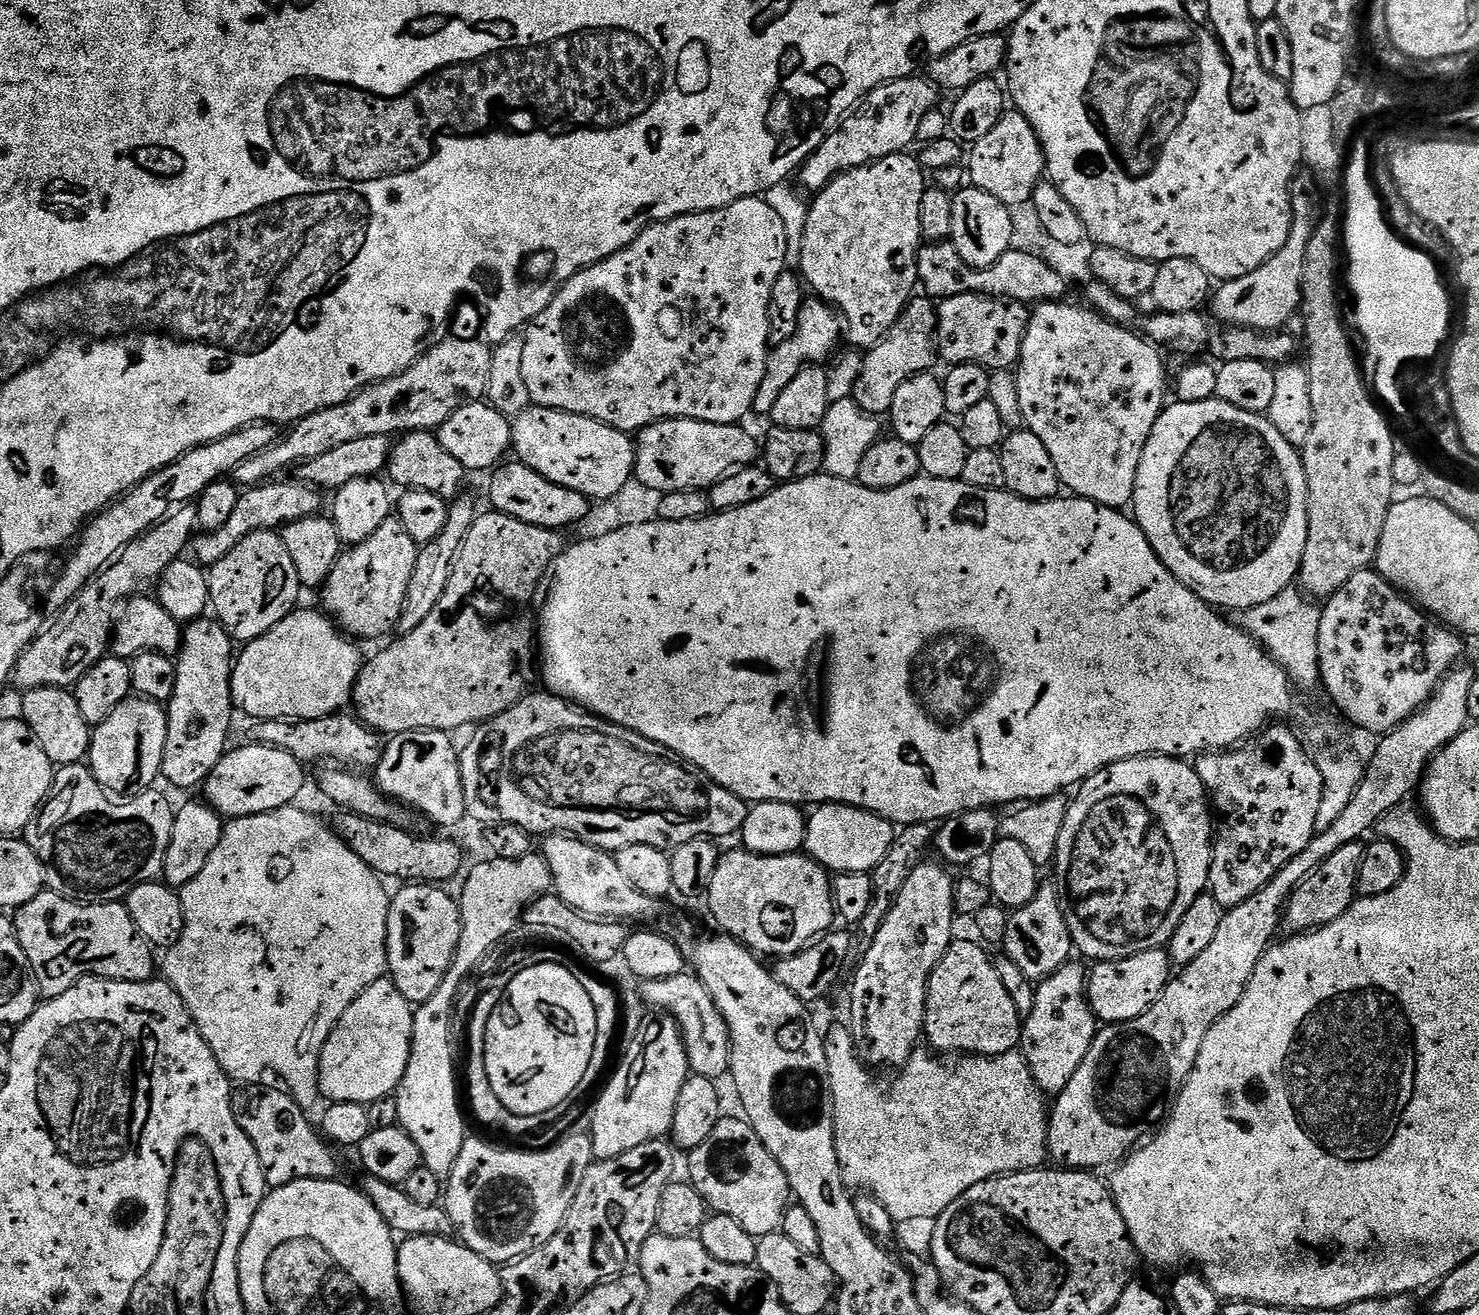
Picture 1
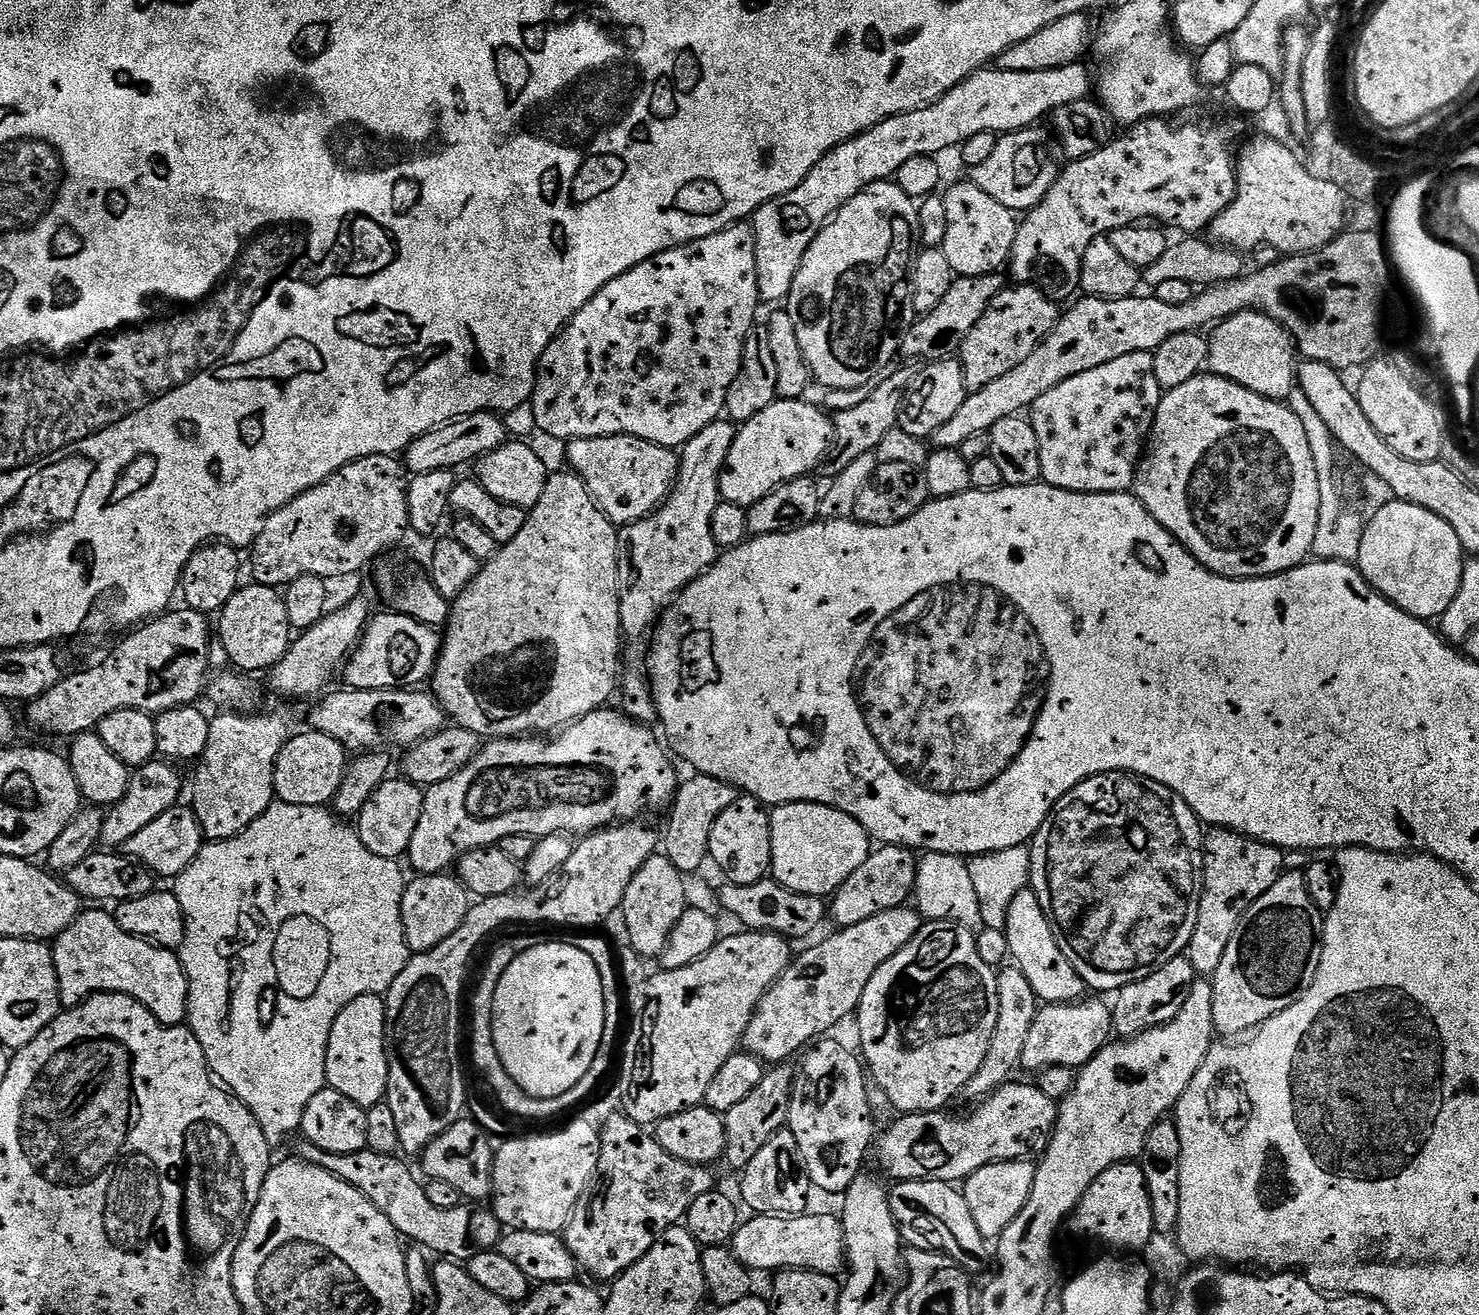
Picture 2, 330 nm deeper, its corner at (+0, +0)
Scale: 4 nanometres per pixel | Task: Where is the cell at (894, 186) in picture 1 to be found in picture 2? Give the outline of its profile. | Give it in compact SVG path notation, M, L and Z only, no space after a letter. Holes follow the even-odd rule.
M879 180L866 186L866 190L854 194L854 198L850 198L850 202L846 202L846 206L842 206L842 210L838 210L836 215L824 225L822 231L814 238L814 242L810 242L810 246L802 258L802 266L794 278L794 286L788 295L786 311L794 318L794 330L798 330L798 342L802 345L802 354L812 372L812 379L817 385L820 383L824 387L822 389L849 391L851 388L866 387L871 385L874 376L882 371L884 366L897 359L902 332L901 329L896 329L896 323L900 320L900 311L906 308L910 300L910 269L914 259L912 243L915 245L918 240L919 213L917 201L909 198L895 182Z

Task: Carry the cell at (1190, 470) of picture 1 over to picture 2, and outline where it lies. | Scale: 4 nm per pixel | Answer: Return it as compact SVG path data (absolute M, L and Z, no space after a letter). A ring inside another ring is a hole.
M1201 374L1182 382L1182 386L1167 389L1160 397L1160 405L1152 423L1152 433L1144 455L1136 470L1134 495L1146 506L1161 526L1175 538L1190 555L1206 570L1231 580L1249 580L1288 572L1297 568L1312 556L1314 530L1318 530L1318 506L1320 505L1320 483L1318 470L1314 466L1314 454L1310 442L1306 442L1306 430L1302 430L1300 419L1288 409L1287 403L1271 400L1254 394L1221 376Z

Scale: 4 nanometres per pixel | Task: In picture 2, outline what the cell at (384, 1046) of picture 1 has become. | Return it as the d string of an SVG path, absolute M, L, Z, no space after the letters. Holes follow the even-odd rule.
M369 994L354 998L346 1010L338 1014L334 1026L330 1030L330 1042L326 1046L326 1078L327 1087L338 1090L338 1094L346 1094L350 1102L358 1102L365 1110L385 1099L388 1090L388 1051L384 1035L386 1034L386 1000L383 995Z

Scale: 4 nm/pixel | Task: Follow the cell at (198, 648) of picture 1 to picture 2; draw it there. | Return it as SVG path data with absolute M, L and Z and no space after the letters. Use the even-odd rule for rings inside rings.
M163 758L151 760L131 773L126 794L104 812L100 844L108 850L123 849L124 844L138 834L158 814L166 814L166 810L177 807L180 800L180 776L176 773L177 765Z

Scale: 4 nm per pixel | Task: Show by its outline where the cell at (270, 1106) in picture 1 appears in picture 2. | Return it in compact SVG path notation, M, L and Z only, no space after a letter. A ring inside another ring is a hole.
M307 1142L301 1145L300 1152L298 1152L299 1159L306 1164L325 1168L328 1172L334 1173L338 1179L345 1180L350 1186L357 1188L363 1196L370 1198L370 1202L374 1202L374 1206L378 1206L378 1210L382 1210L382 1214L390 1218L394 1230L400 1233L405 1241L412 1240L408 1242L415 1242L429 1253L437 1252L437 1257L447 1258L453 1262L467 1262L478 1254L493 1251L499 1245L502 1225L500 1219L492 1213L491 1207L477 1206L475 1203L468 1202L458 1205L454 1210L438 1210L438 1206L432 1205L430 1198L426 1198L424 1184L416 1181L415 1174L400 1161L399 1155L387 1156L365 1150L343 1156L342 1154L330 1154Z

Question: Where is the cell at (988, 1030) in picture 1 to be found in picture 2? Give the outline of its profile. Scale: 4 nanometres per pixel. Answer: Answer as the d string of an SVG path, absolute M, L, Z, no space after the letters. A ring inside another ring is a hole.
M949 920L921 923L916 937L874 970L874 978L870 978L862 992L854 1021L860 1027L859 1051L863 1063L875 1087L877 1084L884 1091L897 1113L939 1112L955 1096L959 1097L966 1082L978 1074L1000 1017L996 978L994 969L978 958L976 932Z

